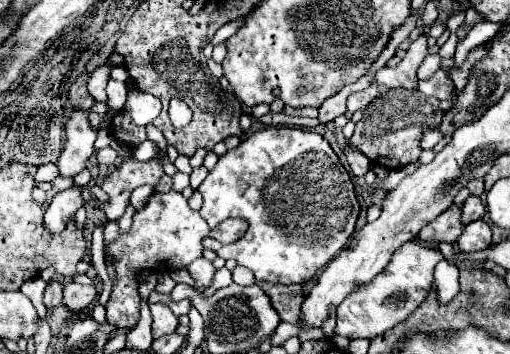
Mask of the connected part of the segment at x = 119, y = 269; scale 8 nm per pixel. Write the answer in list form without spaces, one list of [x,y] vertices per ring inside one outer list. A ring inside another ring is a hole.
[[[177,191],[167,193],[153,193],[143,209],[137,209],[133,215],[131,229],[127,233],[119,233],[111,243],[105,247],[105,257],[111,259],[117,283],[113,285],[111,297],[105,305],[107,309],[107,321],[113,321],[113,325],[133,329],[139,321],[139,281],[137,273],[141,271],[153,271],[153,273],[171,273],[175,269],[187,267],[189,261],[201,257],[203,251],[203,237],[209,235],[209,225],[203,221],[203,217],[193,211],[187,203],[187,199]]]

